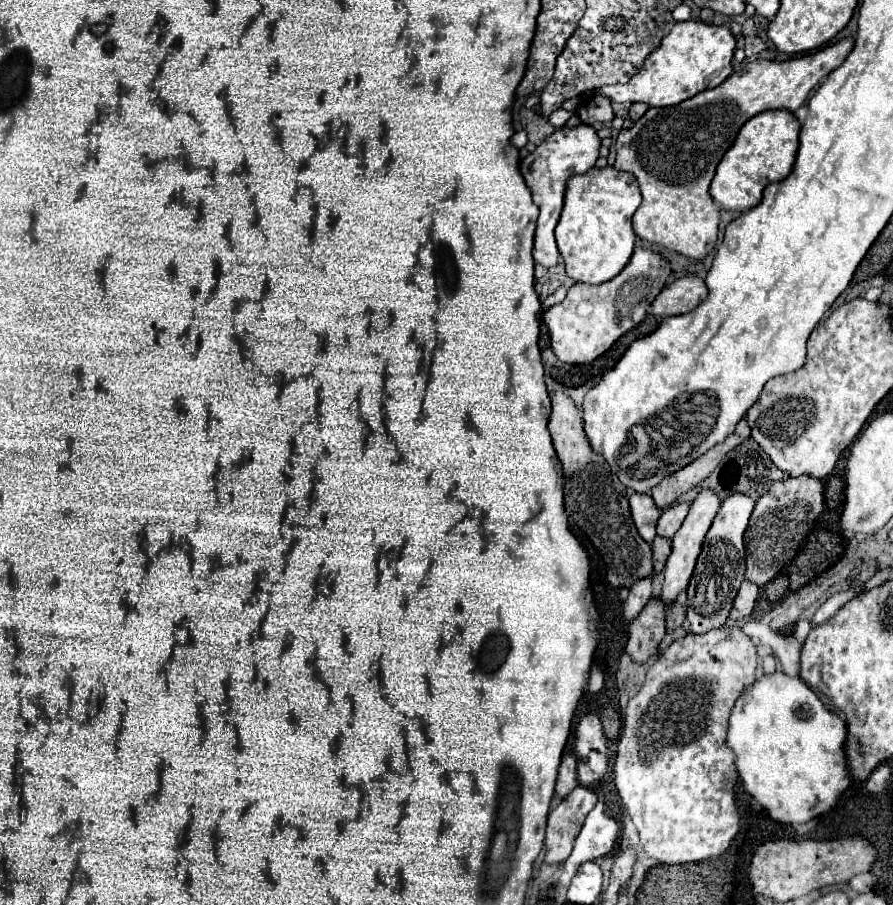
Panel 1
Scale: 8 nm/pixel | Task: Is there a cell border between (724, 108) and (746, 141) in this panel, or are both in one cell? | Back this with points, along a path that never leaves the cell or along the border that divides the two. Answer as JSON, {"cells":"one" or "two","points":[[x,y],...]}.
{"cells":"two","points":[[717,168],[722,157],[728,152],[728,149],[732,148],[740,129],[743,129],[743,126],[749,120],[752,120],[752,117],[774,111]]}

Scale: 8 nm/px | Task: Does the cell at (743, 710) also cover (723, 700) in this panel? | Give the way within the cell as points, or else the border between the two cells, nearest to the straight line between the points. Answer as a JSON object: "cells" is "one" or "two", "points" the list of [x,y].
{"cells":"two","points":[[740,783],[735,764],[735,753],[727,744],[727,730],[731,712],[738,697],[744,689],[747,689],[757,679]]}

